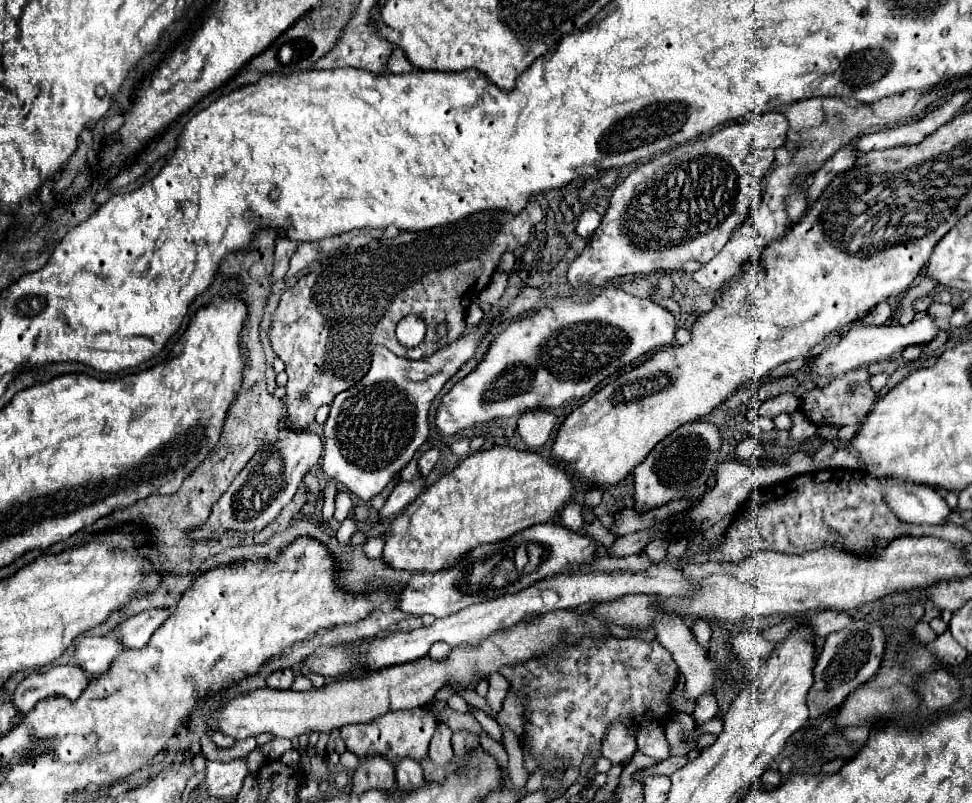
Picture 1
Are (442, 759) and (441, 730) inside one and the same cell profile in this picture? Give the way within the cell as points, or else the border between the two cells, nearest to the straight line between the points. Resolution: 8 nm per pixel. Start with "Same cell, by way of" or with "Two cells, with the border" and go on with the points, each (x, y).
Same cell, by way of (443, 744)

